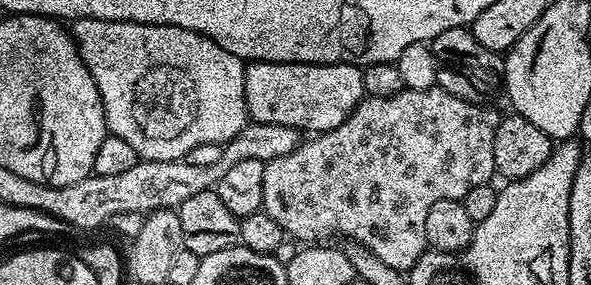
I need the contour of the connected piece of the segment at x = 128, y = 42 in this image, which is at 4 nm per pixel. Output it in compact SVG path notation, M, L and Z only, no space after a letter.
M79 19L72 24L71 38L77 45L77 52L87 65L91 77L97 86L97 92L101 98L101 108L105 114L105 126L108 134L115 137L123 137L131 149L135 149L138 160L150 159L151 161L175 161L184 159L195 145L204 143L227 144L244 129L249 119L249 110L245 104L245 69L246 60L235 57L235 53L227 53L223 45L215 45L207 37L195 33L191 29L179 29L175 25L147 25L135 21L103 21L102 19Z

